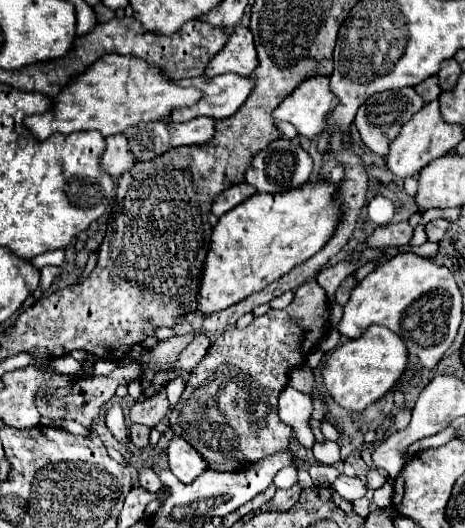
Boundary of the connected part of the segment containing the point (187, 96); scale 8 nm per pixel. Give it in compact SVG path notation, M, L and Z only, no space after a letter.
M105 55L95 61L83 75L75 77L55 99L53 113L27 117L27 129L45 141L53 133L77 133L97 129L103 137L123 133L127 127L137 125L141 121L169 121L173 109L191 107L201 99L201 91L195 87L181 87L173 79L169 79L163 69L149 65L137 57L121 57L121 55Z

